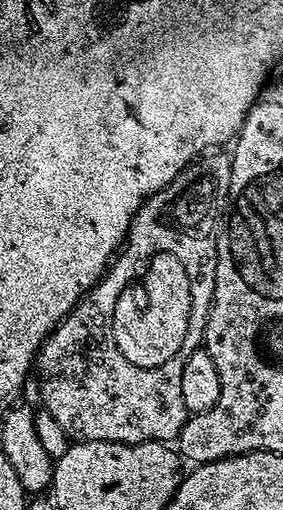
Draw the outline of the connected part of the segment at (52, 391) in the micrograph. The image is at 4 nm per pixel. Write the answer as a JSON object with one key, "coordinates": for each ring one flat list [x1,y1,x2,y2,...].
{"coordinates":[[114,257,109,268,106,269,104,277,102,277,101,280,89,290,86,296,82,297,81,302,78,303,78,305,76,305,55,328,53,328,49,338,41,344,41,350,37,353,37,360,35,362,35,377,37,373,38,379,41,380,41,405,45,411,50,413,56,423,59,423,59,426,62,427,67,437,72,439,74,442,114,441,115,443,127,443,128,445,143,443,144,441,163,441,166,443,173,443,176,442,178,437,180,437,181,428,185,425,187,420,185,404,183,403,183,366,187,364,187,359,197,349,195,347,183,347,183,351,181,351,179,355,171,353,157,365,132,365,131,359,127,359,123,353,119,353,119,349,115,347,113,339,107,335,107,327,109,327,109,303,111,303,111,295,113,295,115,285,119,283,119,279,124,279,124,281,126,281,131,287,131,291,129,291,129,295,131,295,131,297,133,297,133,293,135,293,135,291,144,291,147,293,149,303,153,301,153,305,155,305,155,311,157,311,157,313,169,311,169,321,173,323,173,327,185,327,185,317,189,317,189,313,185,313,185,309,187,309,187,305,189,305,187,279,185,279,185,277,181,277,181,279,177,279,177,283,173,283,173,281,171,281,171,275,169,275,169,277,157,277,157,281,142,283,140,279,137,279,137,271,133,271,131,267,125,267,125,265,127,265,127,259,118,259,117,257]]}

